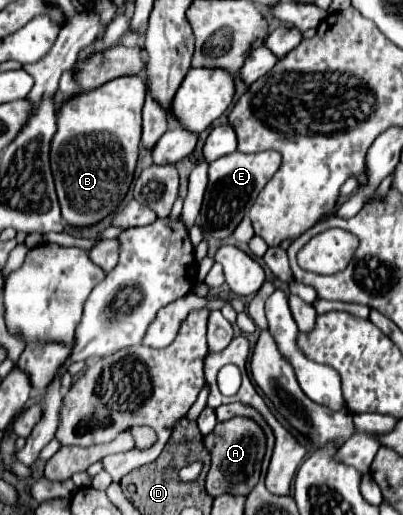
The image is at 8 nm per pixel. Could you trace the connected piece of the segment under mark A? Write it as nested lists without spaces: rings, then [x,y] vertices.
[[[233,418],[227,422],[217,422],[215,430],[203,440],[211,454],[211,468],[205,478],[205,488],[209,496],[221,494],[241,494],[247,496],[259,482],[261,460],[265,454],[265,434],[249,418]]]

